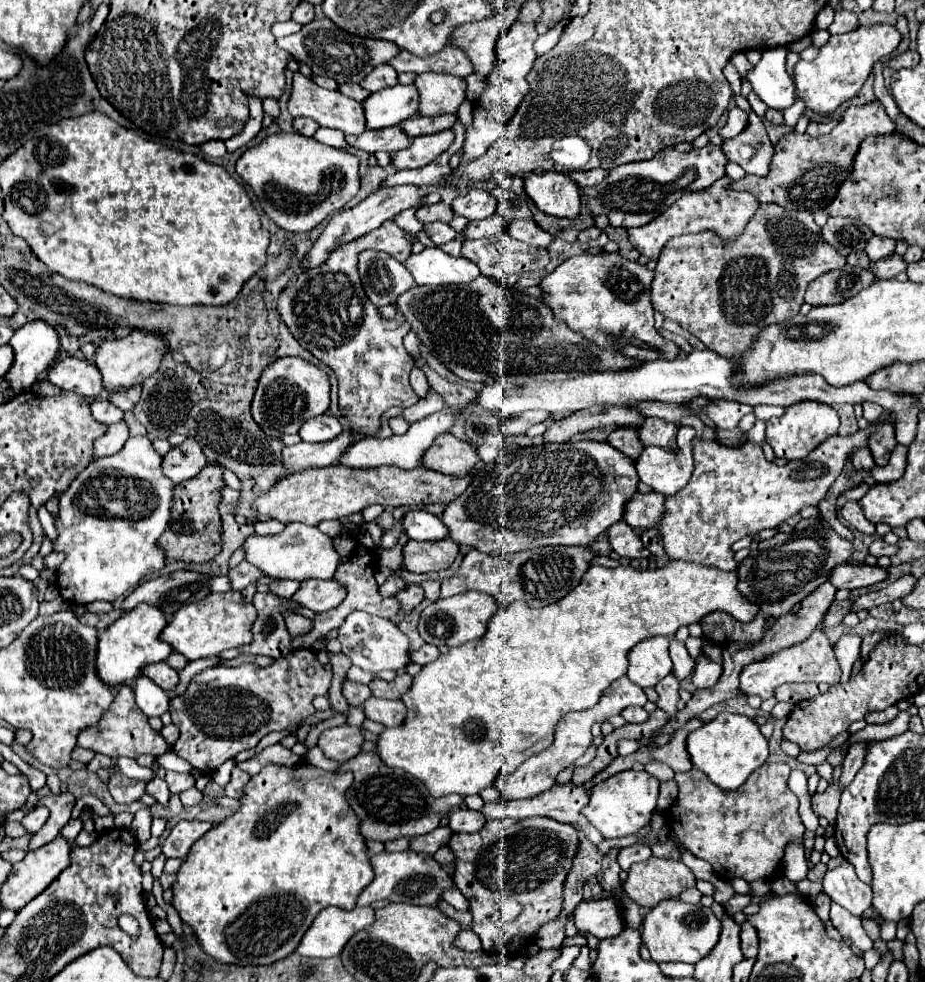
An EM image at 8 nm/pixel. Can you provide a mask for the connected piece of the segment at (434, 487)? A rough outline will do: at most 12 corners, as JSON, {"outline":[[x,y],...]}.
{"outline":[[329,465],[287,475],[255,501],[285,525],[369,505],[449,505],[465,477]]}

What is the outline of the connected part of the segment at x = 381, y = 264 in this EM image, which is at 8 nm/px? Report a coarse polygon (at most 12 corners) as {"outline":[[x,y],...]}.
{"outline":[[361,251],[357,267],[375,307],[415,283],[397,259]]}

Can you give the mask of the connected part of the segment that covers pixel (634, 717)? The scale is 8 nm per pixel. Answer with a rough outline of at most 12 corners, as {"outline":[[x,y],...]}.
{"outline":[[643,707],[623,711],[627,723],[645,723],[649,717]]}

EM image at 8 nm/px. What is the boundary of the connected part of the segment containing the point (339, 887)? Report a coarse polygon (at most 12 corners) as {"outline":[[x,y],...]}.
{"outline":[[267,765],[173,905],[221,963],[293,953],[375,871],[353,775]]}

